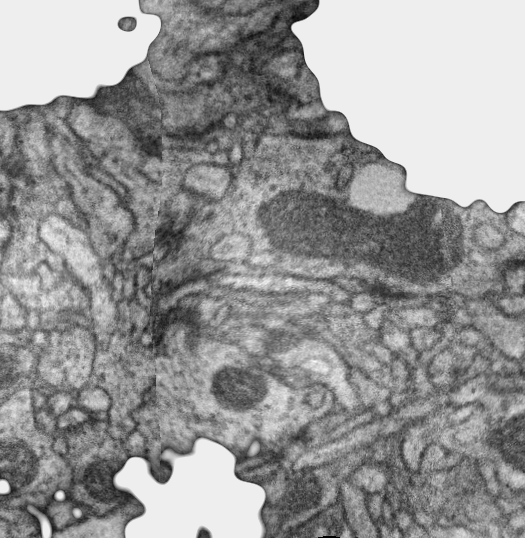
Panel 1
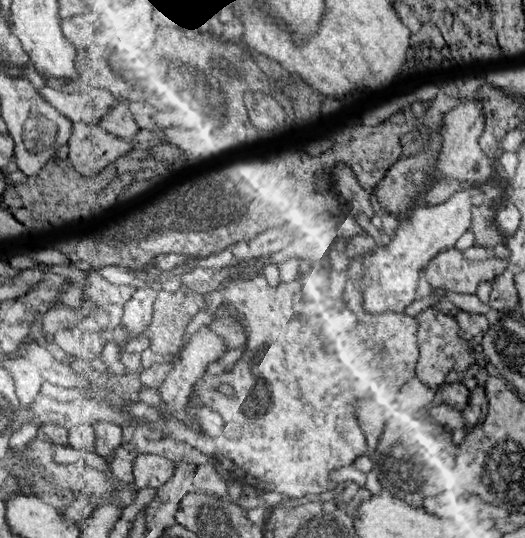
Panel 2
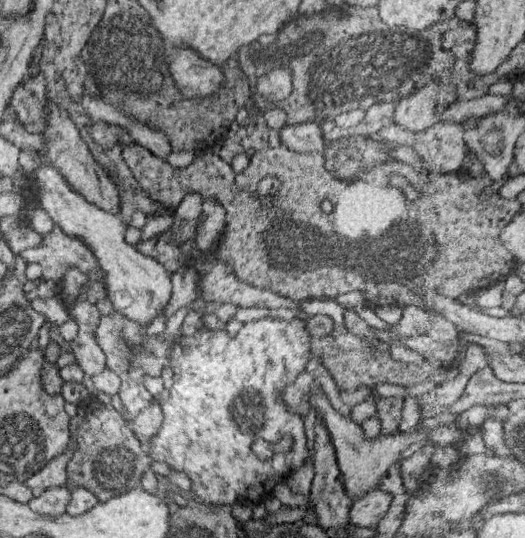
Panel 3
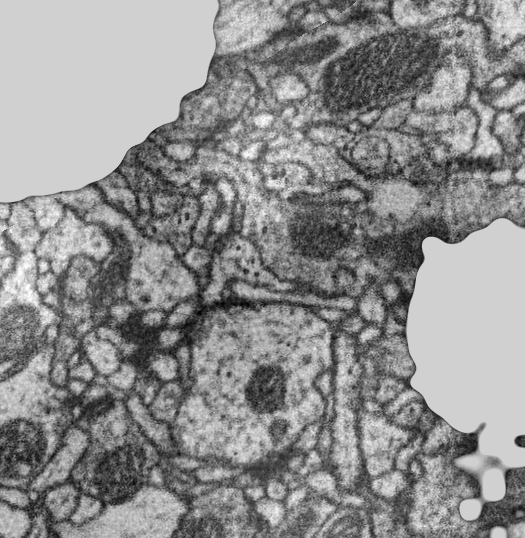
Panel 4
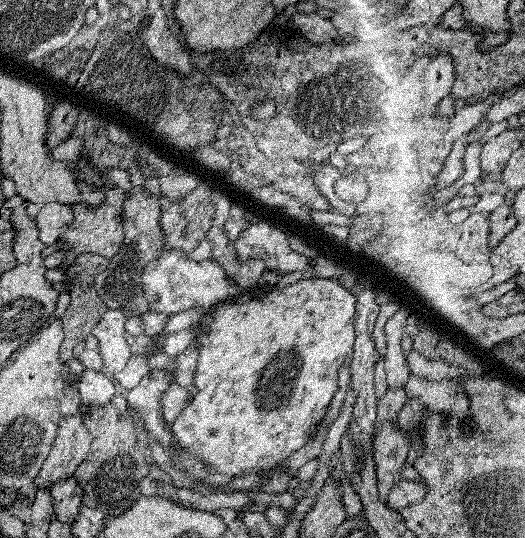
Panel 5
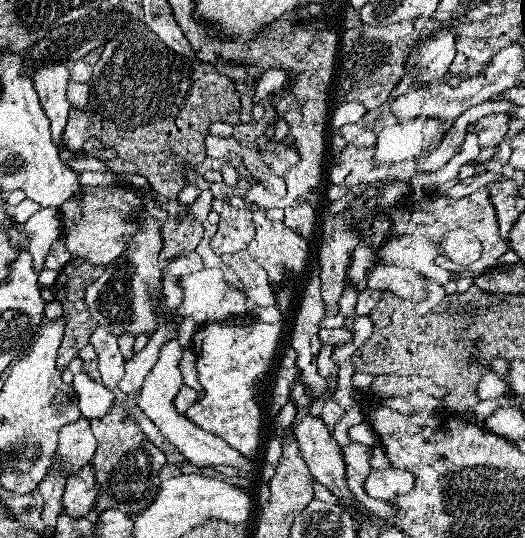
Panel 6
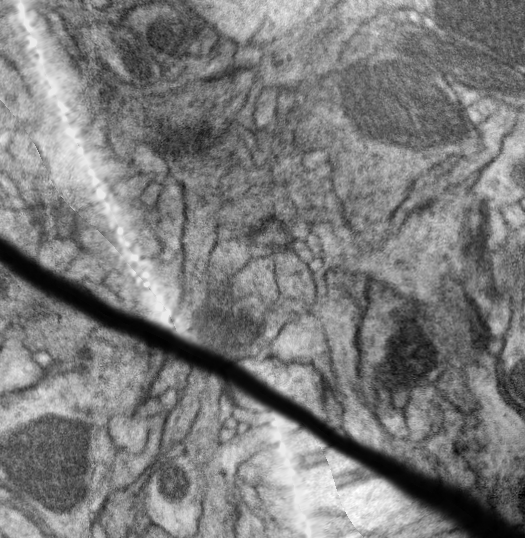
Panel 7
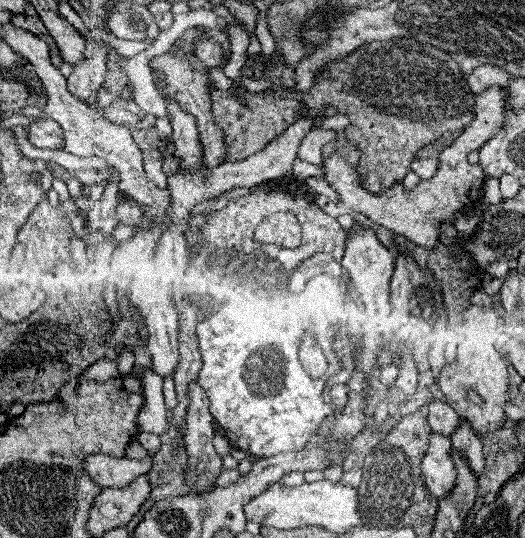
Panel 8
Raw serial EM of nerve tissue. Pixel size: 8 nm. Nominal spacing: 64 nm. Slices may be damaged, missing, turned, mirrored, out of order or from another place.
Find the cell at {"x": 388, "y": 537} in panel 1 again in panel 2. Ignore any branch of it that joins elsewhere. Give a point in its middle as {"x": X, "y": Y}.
{"x": 121, "y": 530}

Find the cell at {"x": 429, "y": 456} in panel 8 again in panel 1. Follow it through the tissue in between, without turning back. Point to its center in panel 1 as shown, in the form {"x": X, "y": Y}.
{"x": 22, "y": 532}

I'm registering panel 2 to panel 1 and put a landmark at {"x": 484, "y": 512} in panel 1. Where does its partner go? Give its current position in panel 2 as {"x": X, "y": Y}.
{"x": 22, "y": 487}

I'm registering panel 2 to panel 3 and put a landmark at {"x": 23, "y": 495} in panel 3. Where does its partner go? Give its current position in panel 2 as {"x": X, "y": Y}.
{"x": 506, "y": 524}

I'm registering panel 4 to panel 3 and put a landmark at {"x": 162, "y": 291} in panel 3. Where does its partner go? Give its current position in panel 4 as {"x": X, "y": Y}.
{"x": 177, "y": 273}

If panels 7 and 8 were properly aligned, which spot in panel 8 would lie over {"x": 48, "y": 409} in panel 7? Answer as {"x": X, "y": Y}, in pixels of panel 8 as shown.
{"x": 22, "y": 454}

